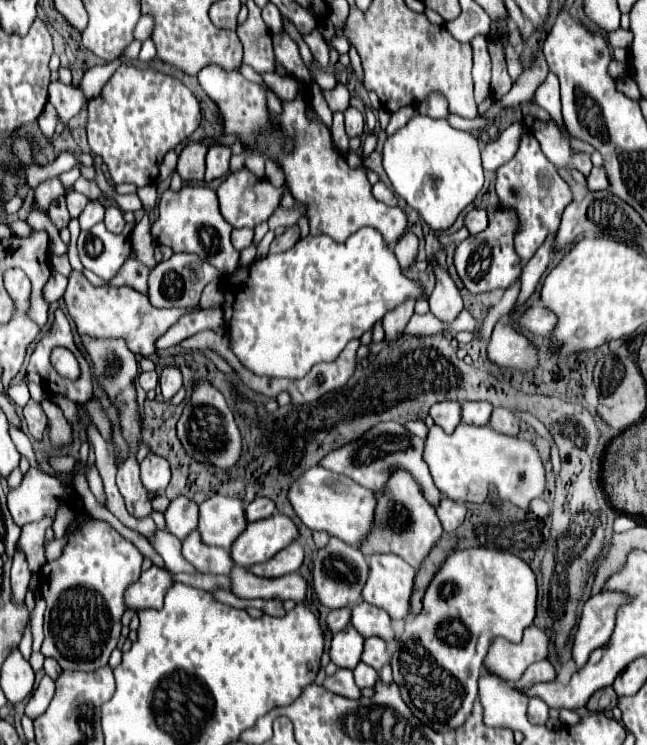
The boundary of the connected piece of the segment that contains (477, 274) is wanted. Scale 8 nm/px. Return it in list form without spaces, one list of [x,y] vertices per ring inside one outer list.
[[[489,207],[489,225],[473,239],[465,239],[455,249],[455,267],[465,287],[477,295],[493,289],[507,289],[521,275],[521,259],[515,255],[515,211],[501,211],[501,207]]]

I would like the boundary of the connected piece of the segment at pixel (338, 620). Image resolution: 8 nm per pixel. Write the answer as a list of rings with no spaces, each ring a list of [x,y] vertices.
[[[349,609],[329,611],[329,613],[327,613],[327,619],[325,619],[325,625],[327,625],[327,629],[329,629],[331,633],[337,633],[337,631],[341,631],[343,627],[349,625],[349,617],[351,617]]]

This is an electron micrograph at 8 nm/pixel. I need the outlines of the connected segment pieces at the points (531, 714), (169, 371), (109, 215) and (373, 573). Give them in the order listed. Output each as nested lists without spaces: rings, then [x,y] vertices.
[[[529,697],[529,707],[527,707],[527,717],[535,725],[543,725],[549,719],[549,705],[539,699],[539,697]]]
[[[165,367],[159,377],[159,387],[163,393],[163,399],[169,401],[179,389],[181,389],[181,371],[177,367]]]
[[[109,205],[107,213],[105,213],[105,225],[109,231],[113,231],[115,235],[119,235],[125,229],[125,219],[123,219],[123,211],[117,205]]]
[[[371,555],[363,599],[385,609],[391,619],[405,619],[409,615],[413,575],[415,569],[399,559],[399,555]]]

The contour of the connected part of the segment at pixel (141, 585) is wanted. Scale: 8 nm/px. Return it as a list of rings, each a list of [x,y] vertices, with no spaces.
[[[151,567],[141,573],[141,577],[133,583],[133,587],[125,595],[125,607],[133,611],[141,609],[159,609],[163,607],[163,597],[167,589],[173,585],[167,571],[159,567]]]

